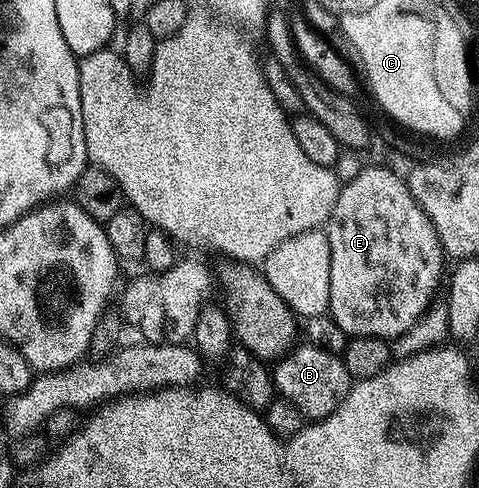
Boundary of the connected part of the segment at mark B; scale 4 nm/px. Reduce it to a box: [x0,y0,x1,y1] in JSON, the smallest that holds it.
[272,342,352,422]

